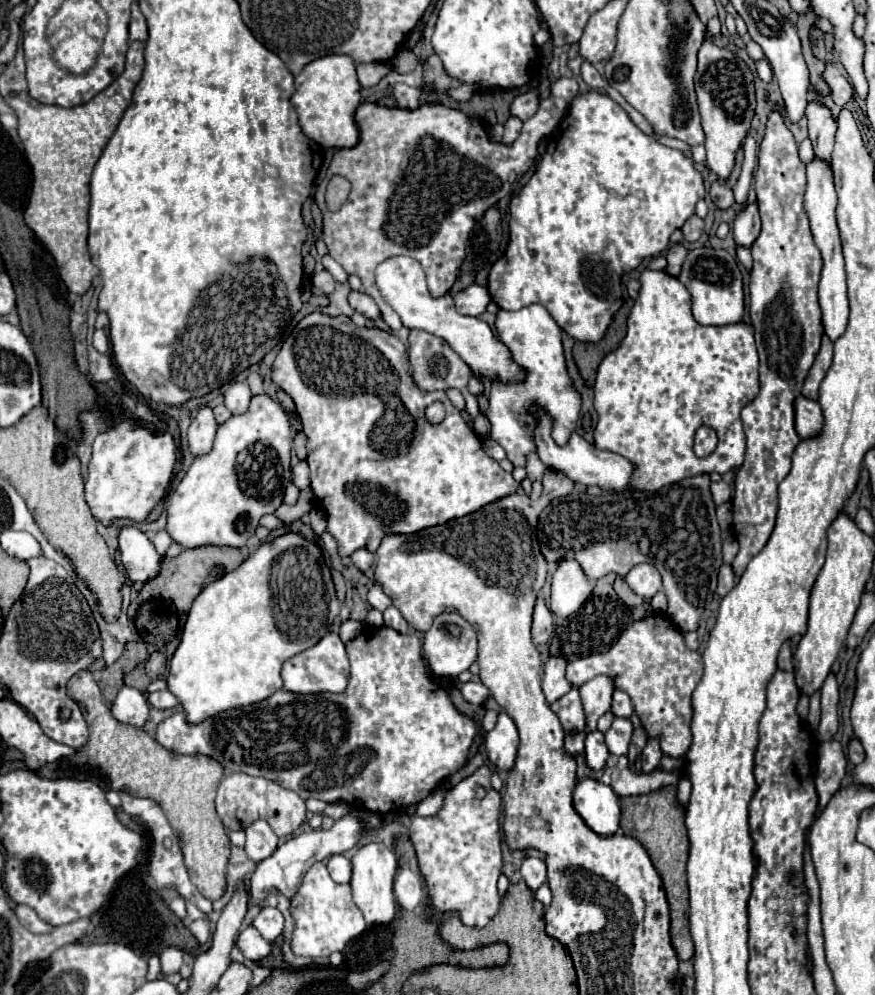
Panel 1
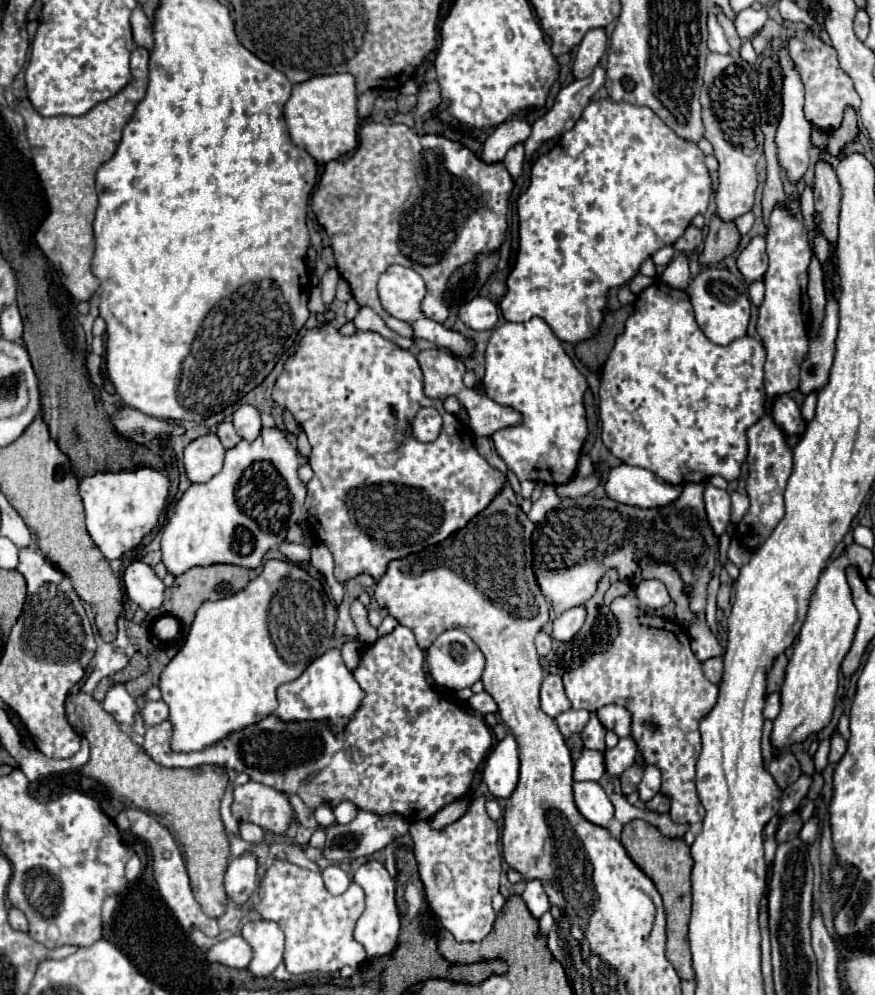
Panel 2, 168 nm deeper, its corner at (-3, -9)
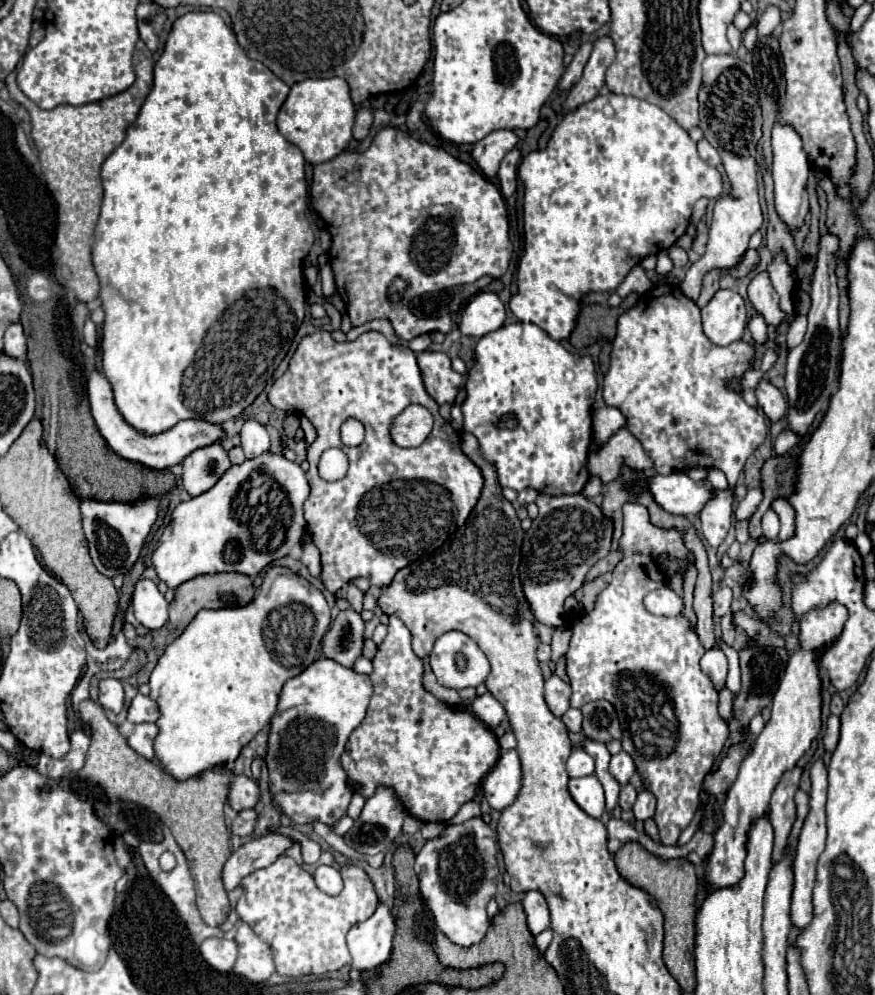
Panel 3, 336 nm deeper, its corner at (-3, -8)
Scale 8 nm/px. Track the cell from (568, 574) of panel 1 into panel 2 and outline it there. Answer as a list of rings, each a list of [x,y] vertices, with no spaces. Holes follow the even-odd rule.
[[[574,606],[574,608],[562,612],[560,616],[556,616],[552,636],[562,640],[562,642],[572,640],[576,636],[576,632],[582,628],[584,620],[586,620],[586,608],[584,606]]]

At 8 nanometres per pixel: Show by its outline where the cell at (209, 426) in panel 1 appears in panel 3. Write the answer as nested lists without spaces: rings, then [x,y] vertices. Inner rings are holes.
[[[210,445],[208,449],[196,449],[196,453],[190,453],[182,467],[184,489],[190,493],[190,497],[198,497],[212,489],[218,479],[232,467],[232,463],[222,445]]]

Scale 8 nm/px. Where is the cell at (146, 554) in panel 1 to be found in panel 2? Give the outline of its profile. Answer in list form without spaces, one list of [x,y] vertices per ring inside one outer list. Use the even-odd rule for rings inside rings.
[[[134,560],[124,572],[124,588],[132,602],[144,612],[156,610],[164,598],[164,582],[156,576],[154,568],[144,560]]]

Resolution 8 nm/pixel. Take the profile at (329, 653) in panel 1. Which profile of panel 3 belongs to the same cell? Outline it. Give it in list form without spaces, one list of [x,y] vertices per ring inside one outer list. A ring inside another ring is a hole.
[[[318,659],[308,669],[304,669],[304,673],[300,673],[292,681],[286,681],[282,695],[280,695],[280,703],[278,703],[278,713],[272,719],[272,727],[270,727],[266,765],[268,765],[268,773],[270,773],[272,803],[294,825],[324,823],[324,825],[332,827],[338,819],[342,819],[346,815],[348,803],[350,803],[352,795],[356,793],[358,785],[348,783],[348,775],[340,765],[340,755],[344,753],[350,733],[362,723],[366,709],[368,709],[370,695],[372,695],[372,681],[368,675],[360,675],[352,669],[344,669],[336,661],[328,661],[328,659]],[[308,723],[318,725],[318,727],[330,725],[334,729],[334,733],[330,735],[330,739],[326,735],[320,737],[316,733],[308,733],[308,729],[302,729]]]

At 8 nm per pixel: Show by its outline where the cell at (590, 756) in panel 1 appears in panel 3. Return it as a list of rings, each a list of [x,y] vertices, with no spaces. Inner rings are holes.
[[[574,749],[568,757],[566,771],[570,777],[592,775],[592,757],[588,757],[588,753],[584,753],[584,749]]]

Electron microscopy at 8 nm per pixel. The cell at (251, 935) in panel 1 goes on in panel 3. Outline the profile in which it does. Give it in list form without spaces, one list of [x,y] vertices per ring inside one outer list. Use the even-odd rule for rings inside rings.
[[[208,937],[200,945],[200,955],[204,949],[204,961],[212,965],[216,971],[226,973],[236,963],[236,941],[234,939],[220,939],[220,937]]]

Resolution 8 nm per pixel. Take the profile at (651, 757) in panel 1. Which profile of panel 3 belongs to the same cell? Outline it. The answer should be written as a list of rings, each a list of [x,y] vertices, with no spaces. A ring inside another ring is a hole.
[[[642,791],[642,793],[638,795],[634,807],[632,807],[636,821],[646,821],[646,819],[654,817],[654,807],[656,807],[656,799],[652,797],[652,793]]]

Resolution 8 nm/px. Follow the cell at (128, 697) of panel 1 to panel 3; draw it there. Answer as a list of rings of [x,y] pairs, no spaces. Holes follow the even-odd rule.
[[[102,679],[100,681],[100,705],[110,713],[120,713],[124,707],[124,689],[118,679]]]

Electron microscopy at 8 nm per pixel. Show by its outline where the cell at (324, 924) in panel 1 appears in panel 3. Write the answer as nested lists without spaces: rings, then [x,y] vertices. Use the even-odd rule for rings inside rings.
[[[280,855],[270,867],[242,879],[242,897],[238,899],[236,913],[270,947],[276,973],[286,977],[324,975],[348,965],[346,933],[376,911],[378,895],[362,867],[346,863],[340,867],[340,875],[344,879],[342,893],[328,897],[292,857]]]

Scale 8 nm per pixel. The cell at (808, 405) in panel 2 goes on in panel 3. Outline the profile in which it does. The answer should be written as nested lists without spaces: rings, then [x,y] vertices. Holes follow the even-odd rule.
[[[782,431],[780,433],[780,437],[776,439],[776,443],[774,443],[774,451],[776,451],[776,455],[778,457],[782,457],[784,453],[788,453],[794,445],[796,445],[796,435],[794,433],[788,433],[788,431]]]

